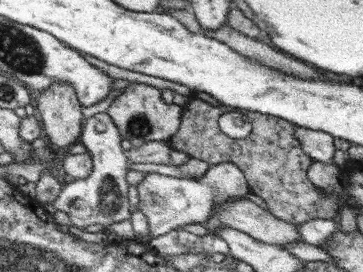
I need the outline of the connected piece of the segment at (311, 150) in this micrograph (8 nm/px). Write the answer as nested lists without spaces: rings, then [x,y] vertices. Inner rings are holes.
[[[298,127],[294,131],[302,150],[314,161],[332,163],[334,139],[328,133],[321,130],[312,130]]]

